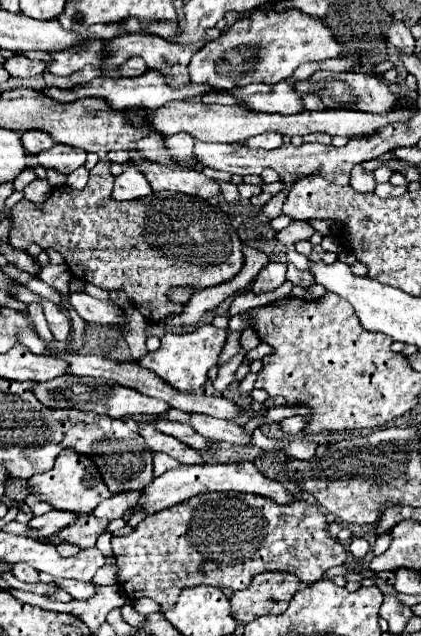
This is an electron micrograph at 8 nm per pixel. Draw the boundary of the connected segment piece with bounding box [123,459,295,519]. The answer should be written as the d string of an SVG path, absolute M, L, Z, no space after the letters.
M235 461L235 463L223 463L223 465L179 465L177 469L165 471L161 477L155 477L143 491L141 491L141 499L137 501L135 507L129 507L129 511L125 511L125 519L129 519L133 513L137 513L137 509L143 509L147 515L159 513L171 505L177 505L193 495L199 493L209 493L209 491L239 491L239 493L253 493L253 495L261 495L267 499L273 499L279 505L289 505L295 495L291 491L287 491L279 481L273 481L269 477L265 477L251 461Z

